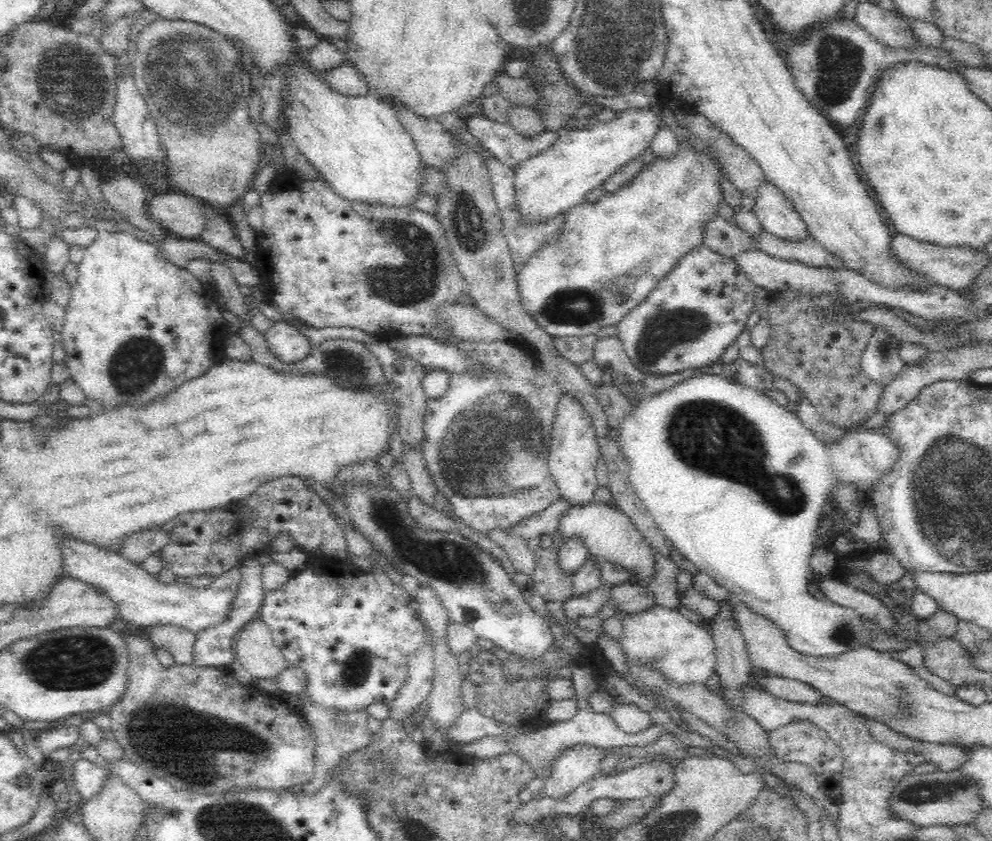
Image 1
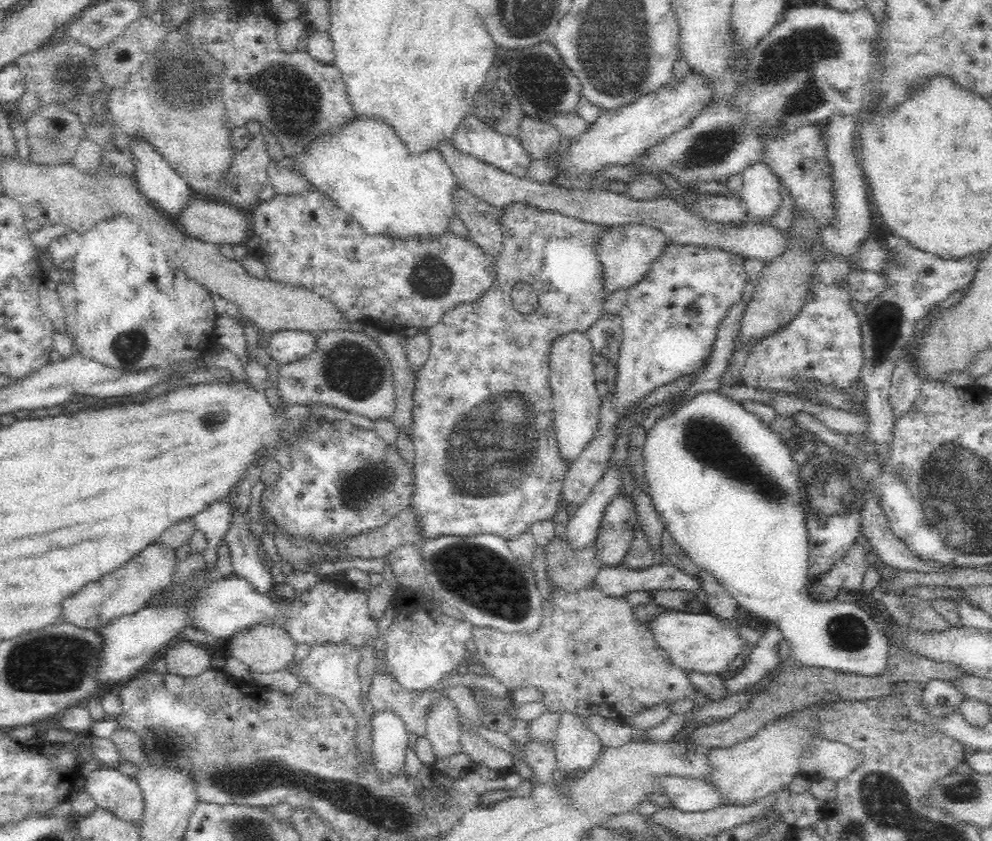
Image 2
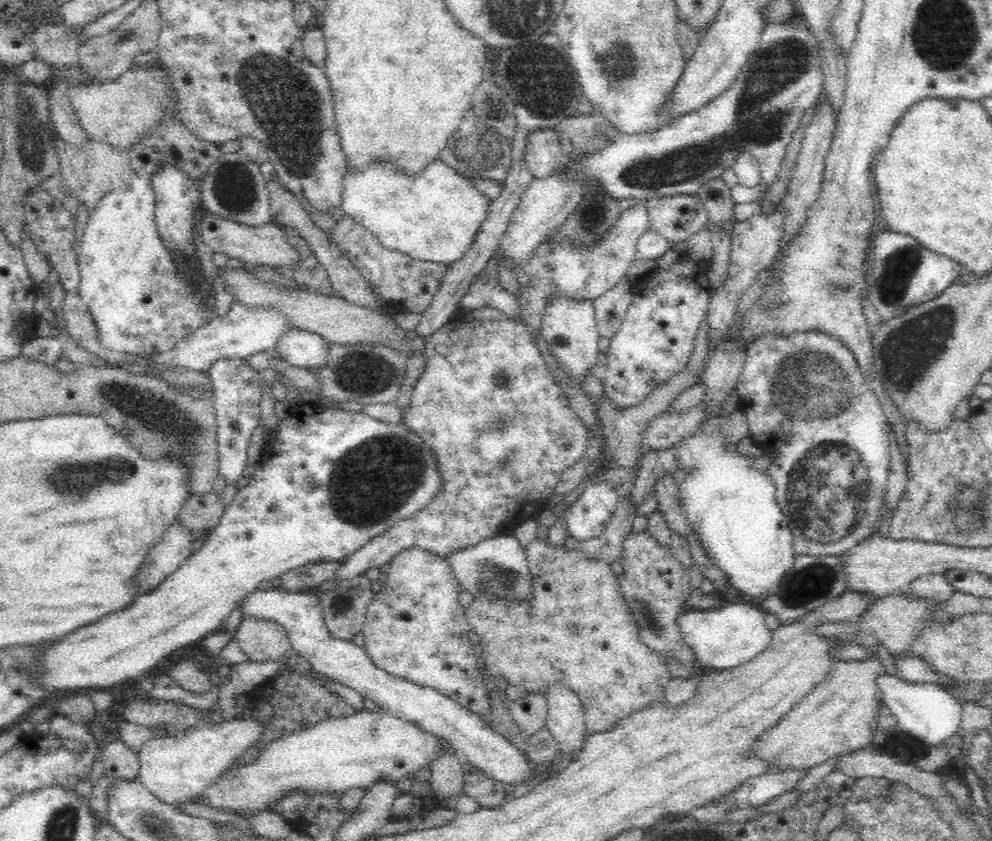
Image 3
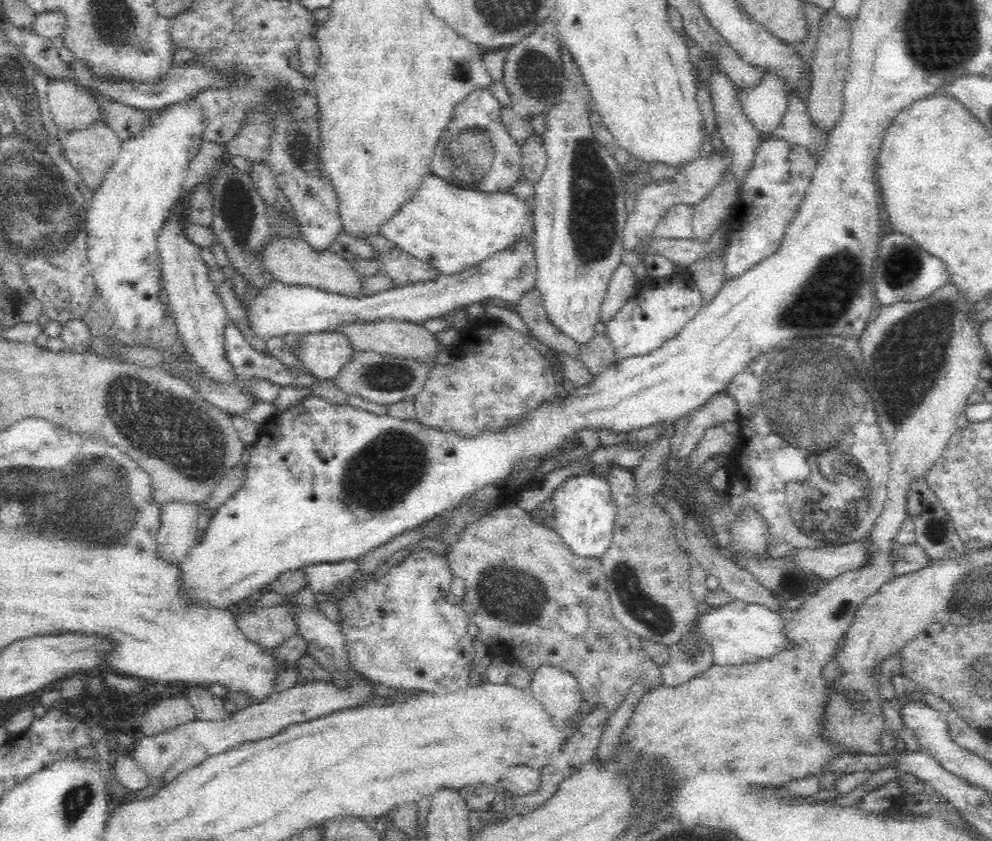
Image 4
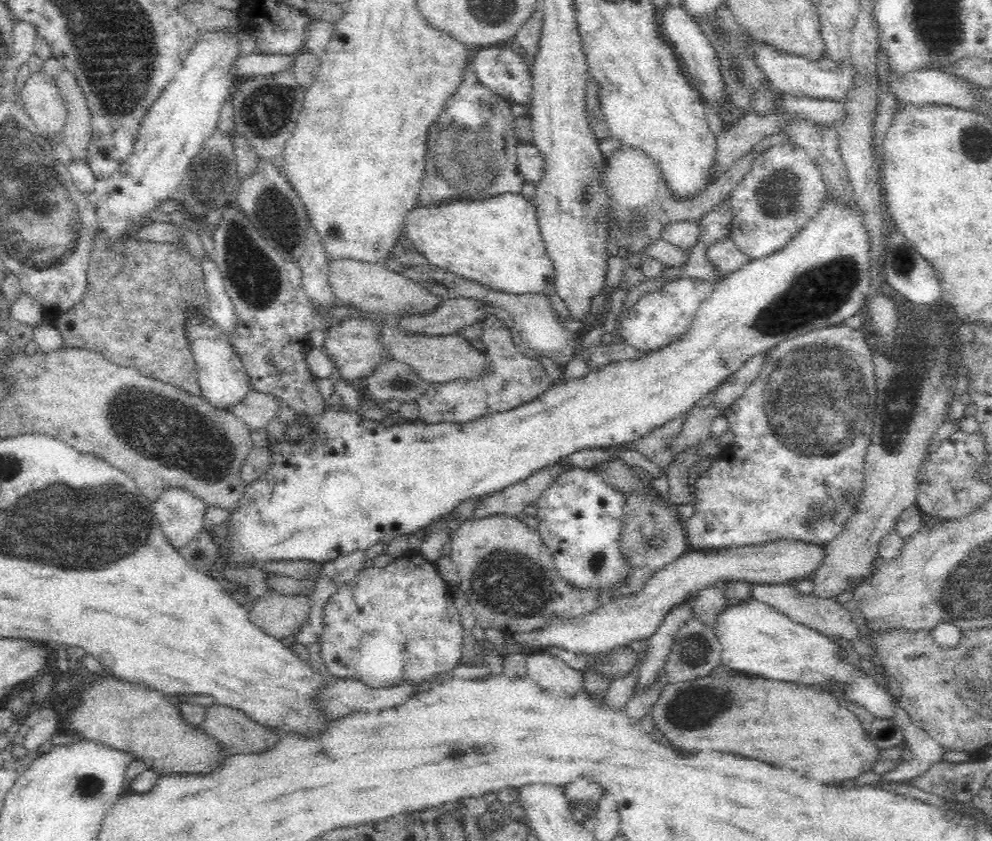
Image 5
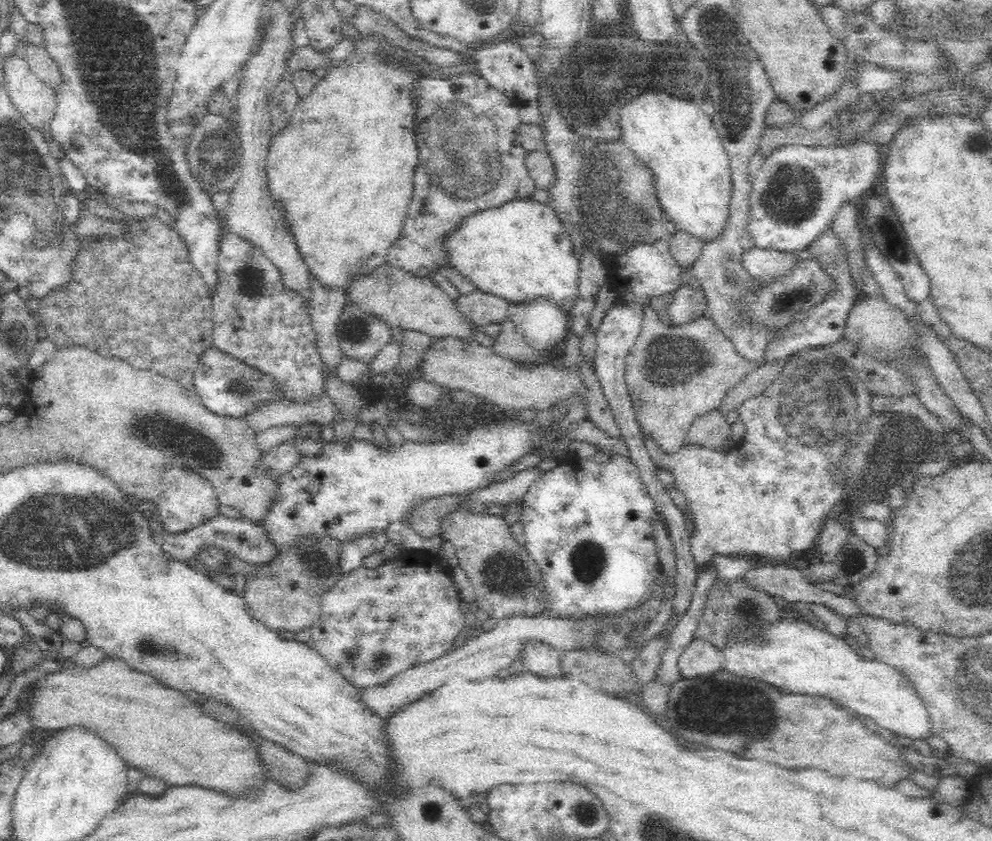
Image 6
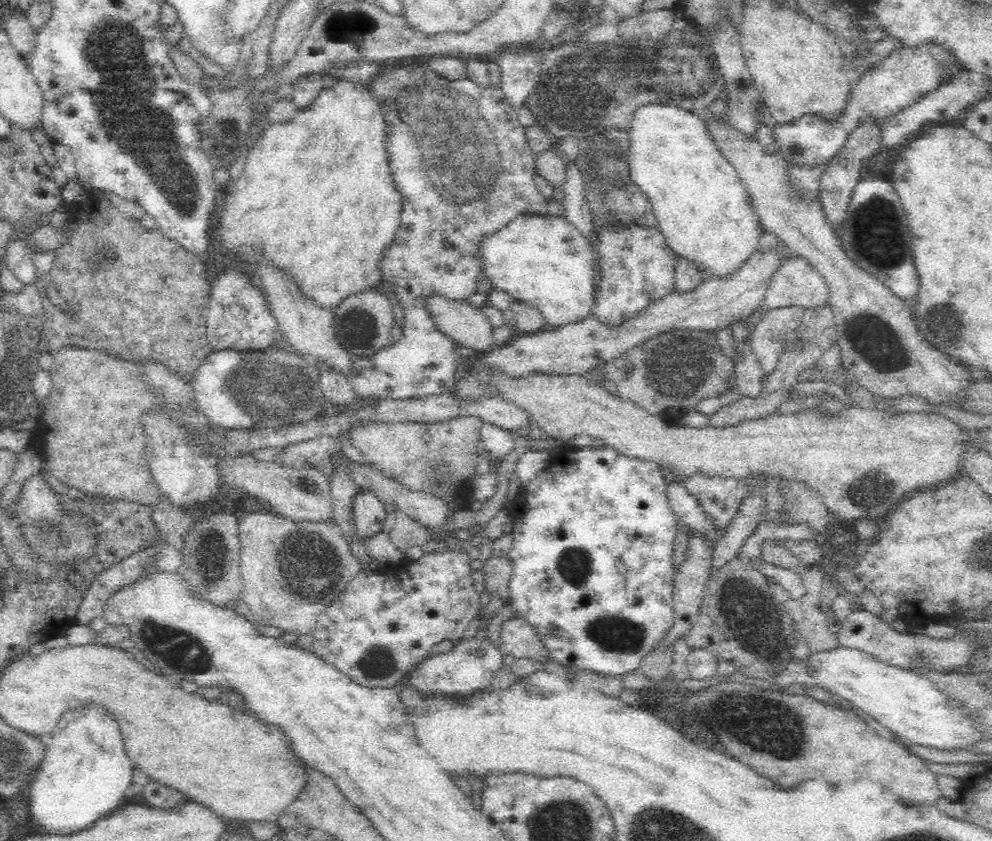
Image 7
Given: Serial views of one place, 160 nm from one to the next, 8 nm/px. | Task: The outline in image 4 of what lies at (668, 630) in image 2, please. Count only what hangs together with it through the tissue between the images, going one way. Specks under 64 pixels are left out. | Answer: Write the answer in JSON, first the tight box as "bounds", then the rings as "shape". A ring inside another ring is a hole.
{"bounds":[696,599,800,665],"shape":[[[736,599],[730,604],[713,606],[708,613],[698,617],[696,627],[712,642],[714,662],[718,665],[755,665],[800,647],[800,642],[786,634],[786,616],[764,605]]]}

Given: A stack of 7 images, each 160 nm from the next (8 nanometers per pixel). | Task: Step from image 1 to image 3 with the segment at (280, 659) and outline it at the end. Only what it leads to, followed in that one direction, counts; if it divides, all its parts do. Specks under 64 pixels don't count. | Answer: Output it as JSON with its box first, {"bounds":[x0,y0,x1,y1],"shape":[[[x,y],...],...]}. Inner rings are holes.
{"bounds":[232,615,291,659],"shape":[[[244,615],[233,632],[232,638],[248,658],[275,659],[291,649],[288,631],[272,618]]]}

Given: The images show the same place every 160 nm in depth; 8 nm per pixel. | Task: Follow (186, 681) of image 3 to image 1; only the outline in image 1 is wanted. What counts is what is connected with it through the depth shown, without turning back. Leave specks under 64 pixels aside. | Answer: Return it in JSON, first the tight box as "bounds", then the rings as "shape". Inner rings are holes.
{"bounds":[146,625,196,665],"shape":[[[160,625],[152,626],[146,637],[155,647],[163,647],[170,652],[176,665],[192,665],[196,662],[196,635],[193,632],[183,627]]]}

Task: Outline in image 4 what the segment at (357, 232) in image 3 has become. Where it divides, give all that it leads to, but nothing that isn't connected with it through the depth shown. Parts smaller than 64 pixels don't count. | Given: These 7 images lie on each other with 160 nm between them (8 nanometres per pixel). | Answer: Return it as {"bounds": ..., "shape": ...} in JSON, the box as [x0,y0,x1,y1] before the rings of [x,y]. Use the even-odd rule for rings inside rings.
{"bounds":[378,248,440,286],"shape":[[[398,248],[384,250],[378,253],[378,256],[381,262],[378,273],[392,275],[398,281],[398,286],[429,281],[440,274],[439,270],[429,262],[420,260]]]}

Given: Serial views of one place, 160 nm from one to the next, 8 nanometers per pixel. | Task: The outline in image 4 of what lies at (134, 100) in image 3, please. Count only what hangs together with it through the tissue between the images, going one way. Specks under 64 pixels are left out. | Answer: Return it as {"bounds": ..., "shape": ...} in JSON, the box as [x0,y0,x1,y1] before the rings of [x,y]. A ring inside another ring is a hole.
{"bounds":[46,77,99,130],"shape":[[[53,77],[49,78],[46,94],[50,120],[52,120],[52,124],[56,124],[56,128],[59,128],[59,130],[79,129],[87,125],[92,119],[99,118],[96,105],[89,97],[92,94],[84,86],[80,87],[70,81],[62,80],[60,77]]]}

